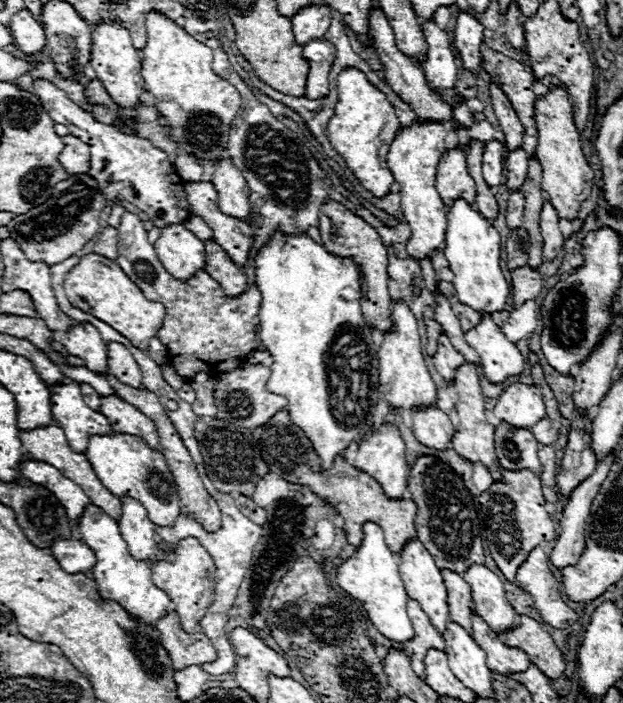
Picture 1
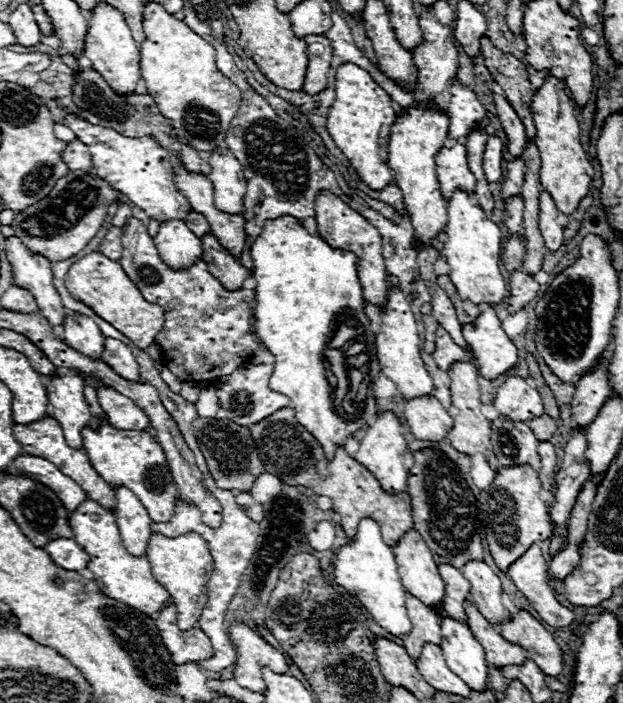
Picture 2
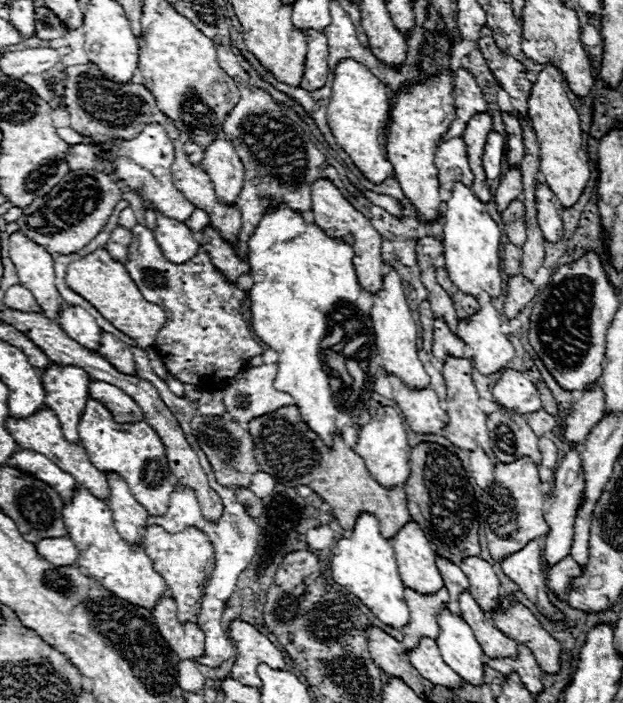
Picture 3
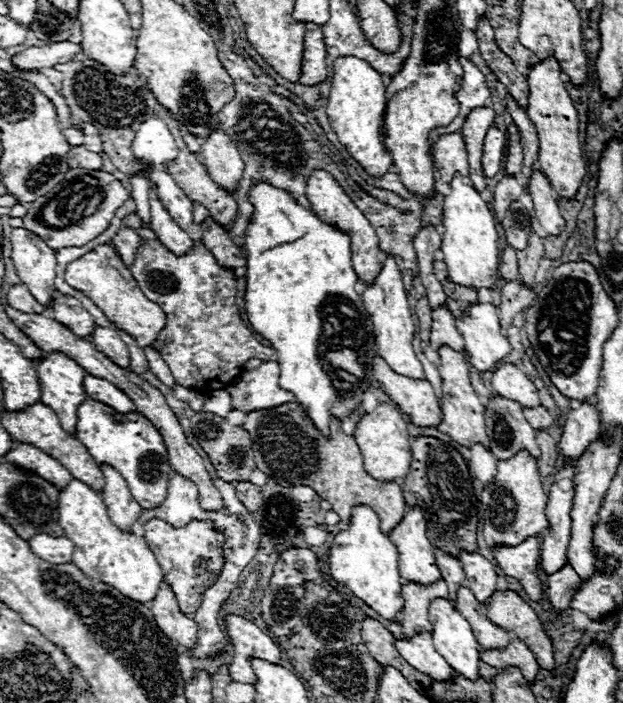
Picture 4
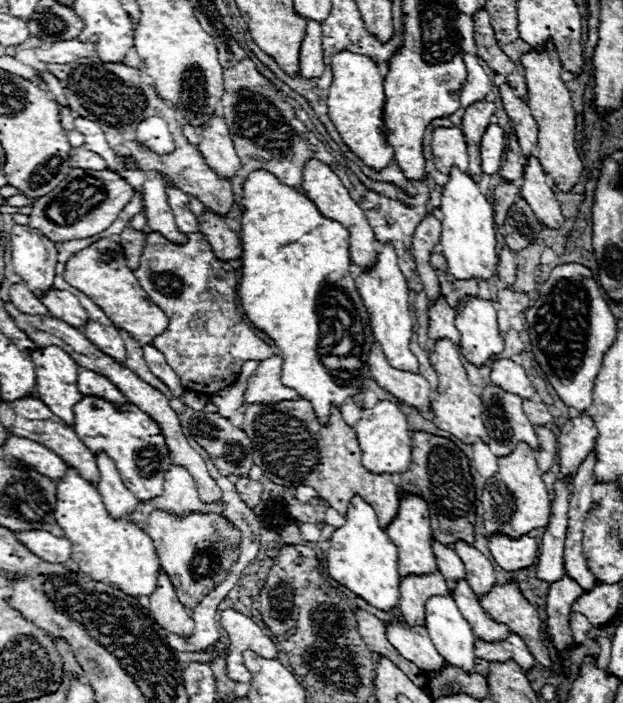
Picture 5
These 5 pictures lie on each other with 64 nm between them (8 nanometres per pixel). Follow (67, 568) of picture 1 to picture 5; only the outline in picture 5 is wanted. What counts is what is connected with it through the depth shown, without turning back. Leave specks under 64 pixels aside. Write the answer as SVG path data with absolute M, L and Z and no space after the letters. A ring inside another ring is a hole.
M30 530L30 532L16 532L16 538L38 558L52 562L52 564L64 564L70 560L72 544L66 538L56 538L50 532L44 530Z

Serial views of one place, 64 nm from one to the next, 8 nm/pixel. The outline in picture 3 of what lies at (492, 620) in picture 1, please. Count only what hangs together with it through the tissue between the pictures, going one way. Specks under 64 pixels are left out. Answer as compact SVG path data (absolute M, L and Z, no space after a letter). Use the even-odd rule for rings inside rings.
M470 556L460 564L460 568L462 572L466 572L466 578L470 580L468 590L470 596L478 600L478 606L486 614L494 612L494 608L498 608L500 602L500 580L492 570L492 566L478 556Z

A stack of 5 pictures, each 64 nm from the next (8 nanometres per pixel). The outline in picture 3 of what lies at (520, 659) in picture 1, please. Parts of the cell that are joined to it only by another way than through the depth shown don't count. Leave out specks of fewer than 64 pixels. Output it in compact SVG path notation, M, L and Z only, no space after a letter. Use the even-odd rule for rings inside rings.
M462 592L462 596L460 596L460 610L462 610L462 618L466 620L466 624L470 624L470 628L474 628L474 636L482 644L482 650L488 658L514 656L514 652L518 652L516 642L506 638L490 622L490 618L480 610L476 600L468 592Z

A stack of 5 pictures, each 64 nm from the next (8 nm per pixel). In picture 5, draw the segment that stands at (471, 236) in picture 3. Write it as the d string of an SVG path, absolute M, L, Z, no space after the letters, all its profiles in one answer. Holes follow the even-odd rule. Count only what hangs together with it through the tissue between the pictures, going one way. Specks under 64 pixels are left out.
M452 168L448 184L442 190L442 234L440 248L442 256L448 260L450 274L456 280L490 280L496 274L498 254L496 254L496 224L492 204L480 194L478 184L458 168Z

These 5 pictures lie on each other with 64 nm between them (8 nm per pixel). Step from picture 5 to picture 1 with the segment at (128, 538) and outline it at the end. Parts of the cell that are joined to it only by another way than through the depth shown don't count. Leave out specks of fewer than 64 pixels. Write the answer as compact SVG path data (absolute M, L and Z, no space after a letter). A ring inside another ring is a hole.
M94 504L86 506L86 510L78 522L78 532L82 536L82 542L86 542L98 558L92 574L98 584L98 592L104 600L118 602L122 608L126 608L130 612L130 616L140 620L140 624L156 626L156 622L162 616L172 612L170 598L166 596L166 592L156 588L152 582L152 570L150 570L148 562L140 562L130 556L128 546L120 534L118 522L112 520L102 508L98 508Z

